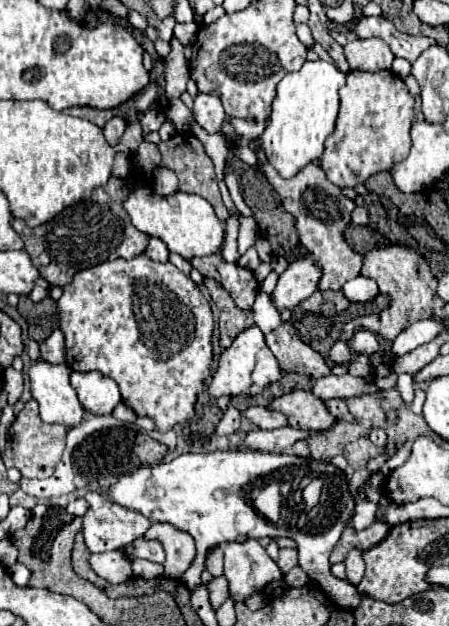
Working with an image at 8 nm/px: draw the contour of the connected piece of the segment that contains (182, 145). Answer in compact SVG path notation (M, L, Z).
M175 134L175 136L171 136L167 142L161 142L161 144L159 144L159 150L161 150L161 154L163 154L161 166L171 168L171 170L177 174L177 178L179 178L179 190L181 190L181 192L191 192L191 194L203 196L203 198L215 208L217 218L219 218L219 220L227 220L229 210L225 208L225 204L223 204L223 200L221 200L221 192L219 192L219 186L217 186L215 172L213 172L213 162L211 162L211 158L205 154L203 144L201 144L193 134Z

